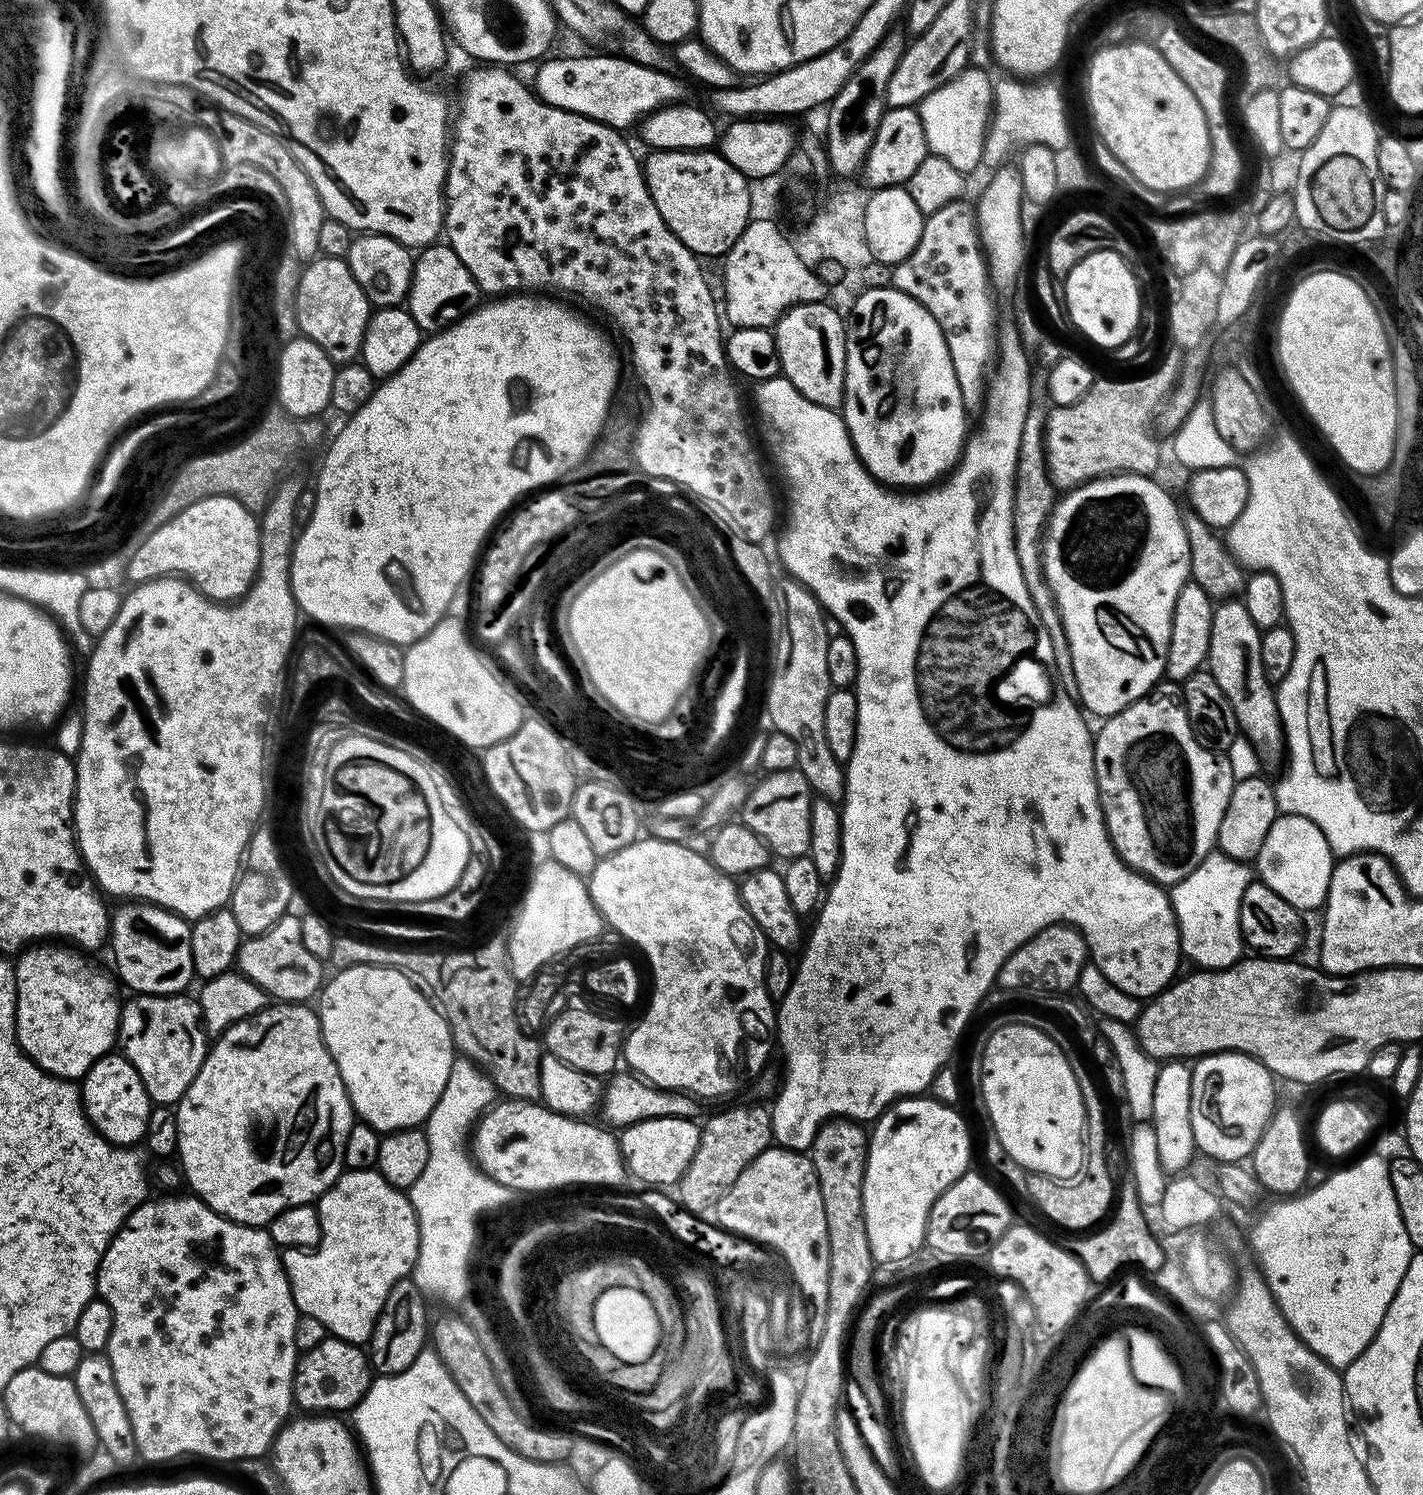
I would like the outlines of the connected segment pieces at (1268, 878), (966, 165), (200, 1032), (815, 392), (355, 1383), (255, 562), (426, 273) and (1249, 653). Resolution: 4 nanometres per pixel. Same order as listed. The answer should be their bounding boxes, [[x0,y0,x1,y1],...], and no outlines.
[[1254,815,1334,914],[918,66,993,174],[118,995,209,1106],[775,302,846,409],[292,1336,374,1414],[127,496,260,602],[406,242,481,333],[1206,599,1282,750]]

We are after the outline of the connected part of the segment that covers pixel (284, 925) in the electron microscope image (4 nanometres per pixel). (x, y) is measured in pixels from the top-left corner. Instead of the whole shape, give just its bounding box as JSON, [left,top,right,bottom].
[234,914,322,1004]

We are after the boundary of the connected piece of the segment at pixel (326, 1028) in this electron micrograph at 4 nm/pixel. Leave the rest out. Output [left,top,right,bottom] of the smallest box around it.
[318,964,454,1134]

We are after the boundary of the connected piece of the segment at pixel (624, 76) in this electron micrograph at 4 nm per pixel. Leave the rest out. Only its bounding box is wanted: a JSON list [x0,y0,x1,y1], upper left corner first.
[534,54,684,130]

